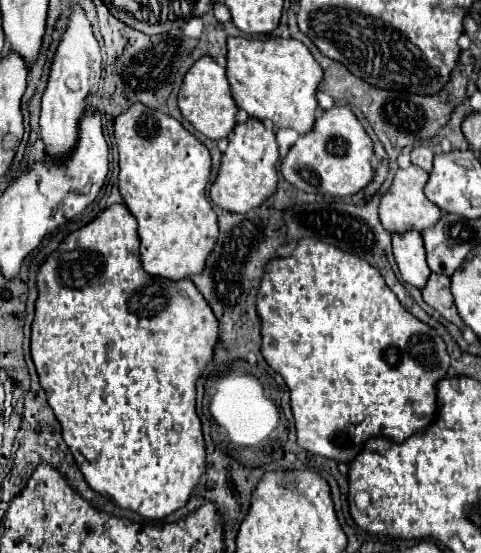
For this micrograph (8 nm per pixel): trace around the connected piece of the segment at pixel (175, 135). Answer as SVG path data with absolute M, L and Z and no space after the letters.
M134 103L122 115L114 117L114 137L120 155L118 189L124 205L138 221L142 267L150 275L166 279L184 279L202 273L204 259L212 251L218 235L216 213L206 199L206 185L210 179L210 151L174 117Z

